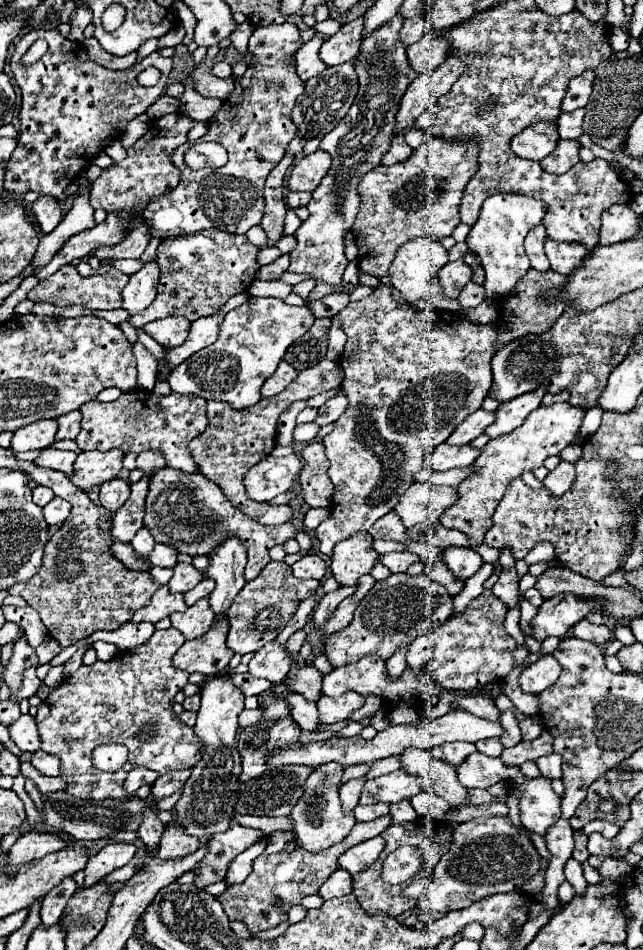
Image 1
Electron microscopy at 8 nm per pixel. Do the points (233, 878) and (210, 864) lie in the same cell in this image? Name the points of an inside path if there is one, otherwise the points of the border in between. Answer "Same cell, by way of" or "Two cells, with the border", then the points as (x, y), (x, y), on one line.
Two cells, with the border (225, 879), (232, 860), (238, 854), (244, 852), (244, 850), (250, 848), (252, 844), (258, 843), (261, 839), (265, 838)

